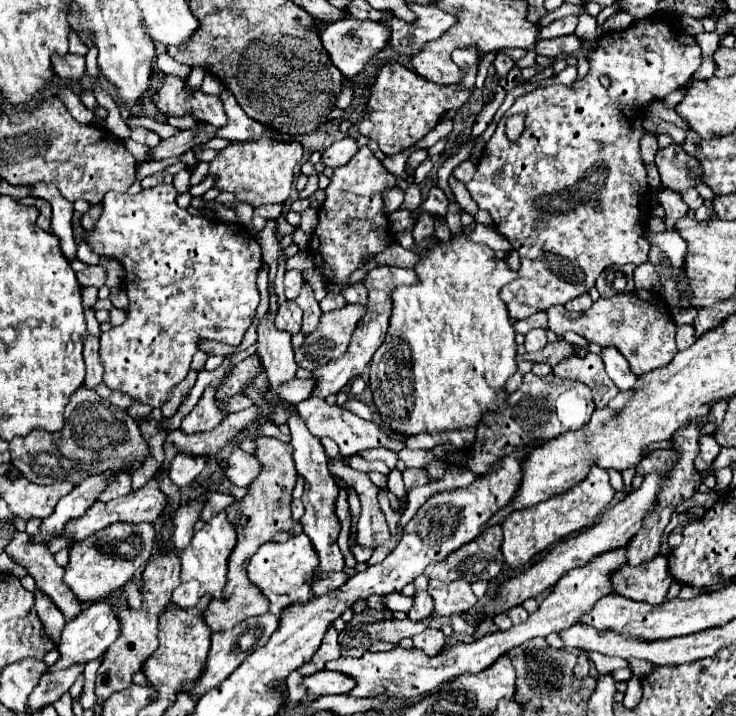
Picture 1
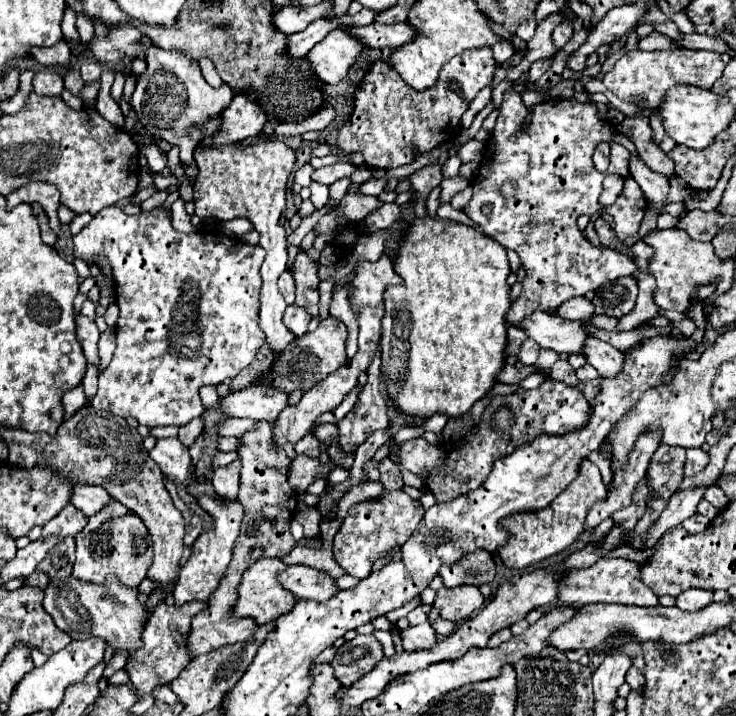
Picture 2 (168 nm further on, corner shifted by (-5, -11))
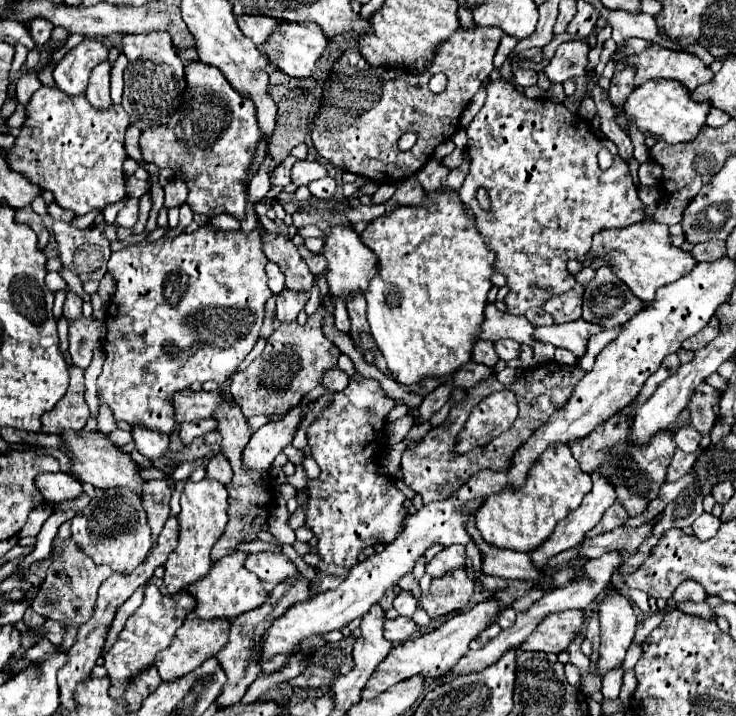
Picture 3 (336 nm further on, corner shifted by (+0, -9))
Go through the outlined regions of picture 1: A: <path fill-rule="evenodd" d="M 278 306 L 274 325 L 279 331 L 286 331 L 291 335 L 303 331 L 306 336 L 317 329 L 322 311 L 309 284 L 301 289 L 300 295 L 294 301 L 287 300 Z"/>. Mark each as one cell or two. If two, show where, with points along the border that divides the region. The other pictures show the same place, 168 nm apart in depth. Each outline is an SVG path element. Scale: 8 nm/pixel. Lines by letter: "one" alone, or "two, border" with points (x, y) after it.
A: two, border (295, 300), (294, 302), (302, 313), (301, 330)

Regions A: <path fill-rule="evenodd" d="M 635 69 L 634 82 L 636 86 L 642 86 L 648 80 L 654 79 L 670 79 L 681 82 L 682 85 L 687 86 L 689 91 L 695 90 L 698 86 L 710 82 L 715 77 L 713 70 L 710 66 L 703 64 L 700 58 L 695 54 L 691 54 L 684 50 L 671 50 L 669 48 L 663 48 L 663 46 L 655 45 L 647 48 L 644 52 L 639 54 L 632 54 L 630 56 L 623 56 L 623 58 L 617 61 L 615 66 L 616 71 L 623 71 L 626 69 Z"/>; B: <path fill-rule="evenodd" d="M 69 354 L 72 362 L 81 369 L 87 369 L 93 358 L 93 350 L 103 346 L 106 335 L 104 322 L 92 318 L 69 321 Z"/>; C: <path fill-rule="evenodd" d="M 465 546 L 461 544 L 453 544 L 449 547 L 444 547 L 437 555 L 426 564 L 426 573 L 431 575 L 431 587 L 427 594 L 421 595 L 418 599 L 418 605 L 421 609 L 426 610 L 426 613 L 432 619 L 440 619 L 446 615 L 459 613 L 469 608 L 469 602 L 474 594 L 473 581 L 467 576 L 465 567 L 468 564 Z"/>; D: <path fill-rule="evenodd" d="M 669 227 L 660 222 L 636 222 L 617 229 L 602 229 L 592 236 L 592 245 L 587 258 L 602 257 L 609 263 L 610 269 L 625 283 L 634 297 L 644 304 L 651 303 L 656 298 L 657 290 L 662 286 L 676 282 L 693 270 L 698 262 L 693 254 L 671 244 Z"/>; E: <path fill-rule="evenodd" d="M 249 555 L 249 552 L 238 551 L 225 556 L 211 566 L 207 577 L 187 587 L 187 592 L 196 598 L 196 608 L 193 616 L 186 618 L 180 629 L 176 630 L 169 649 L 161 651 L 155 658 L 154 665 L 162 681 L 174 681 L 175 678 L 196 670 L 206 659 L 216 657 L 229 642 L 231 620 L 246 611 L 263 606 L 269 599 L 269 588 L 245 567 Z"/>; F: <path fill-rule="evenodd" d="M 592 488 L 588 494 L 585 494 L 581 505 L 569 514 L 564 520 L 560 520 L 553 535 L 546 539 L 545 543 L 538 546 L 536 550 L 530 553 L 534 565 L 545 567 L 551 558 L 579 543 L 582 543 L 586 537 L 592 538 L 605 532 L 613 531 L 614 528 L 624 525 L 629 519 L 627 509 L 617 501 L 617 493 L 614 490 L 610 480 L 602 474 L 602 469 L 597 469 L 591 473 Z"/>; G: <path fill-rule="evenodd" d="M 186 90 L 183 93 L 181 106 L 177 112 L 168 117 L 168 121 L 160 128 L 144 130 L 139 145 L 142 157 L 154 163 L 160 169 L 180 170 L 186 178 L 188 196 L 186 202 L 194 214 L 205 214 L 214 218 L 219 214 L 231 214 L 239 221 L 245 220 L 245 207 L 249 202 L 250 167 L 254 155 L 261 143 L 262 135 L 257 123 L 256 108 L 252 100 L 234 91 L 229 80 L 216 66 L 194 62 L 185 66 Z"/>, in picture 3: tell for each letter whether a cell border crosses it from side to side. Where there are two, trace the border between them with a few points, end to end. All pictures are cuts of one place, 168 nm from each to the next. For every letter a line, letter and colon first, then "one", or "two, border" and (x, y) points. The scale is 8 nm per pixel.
A: one
B: one
C: two, border (464, 568), (458, 566), (445, 575), (433, 579)
D: one
E: two, border (193, 616), (201, 618), (228, 618), (230, 620)
F: two, border (616, 500), (602, 514), (599, 521), (587, 533), (587, 536)
G: one

